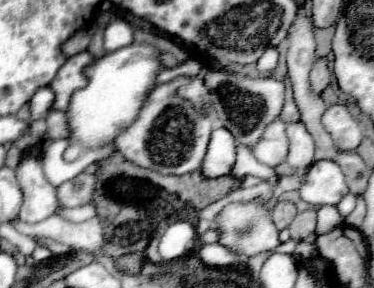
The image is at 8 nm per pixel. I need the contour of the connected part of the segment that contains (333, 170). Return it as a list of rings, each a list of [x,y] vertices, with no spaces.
[[[330,160],[314,162],[300,188],[302,200],[314,206],[338,204],[346,194],[348,194],[348,186],[344,174],[340,166]]]

